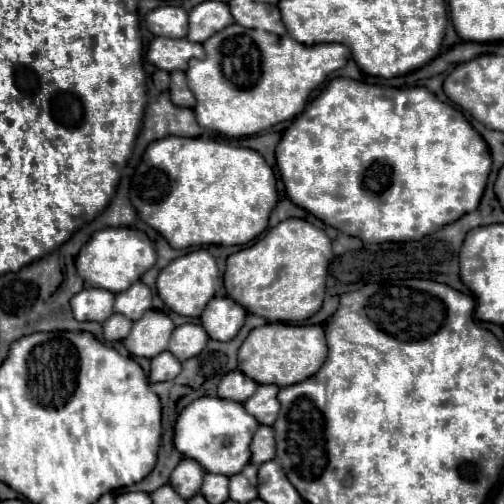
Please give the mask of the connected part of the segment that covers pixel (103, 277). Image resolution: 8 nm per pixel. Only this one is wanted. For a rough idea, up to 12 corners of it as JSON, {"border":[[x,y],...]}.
{"border":[[108,227],[76,257],[88,287],[110,293],[156,263],[146,233]]}

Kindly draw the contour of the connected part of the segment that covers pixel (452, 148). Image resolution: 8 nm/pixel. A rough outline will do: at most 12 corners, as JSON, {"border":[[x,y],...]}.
{"border":[[336,77],[284,131],[290,201],[366,243],[474,211],[492,157],[418,87]]}

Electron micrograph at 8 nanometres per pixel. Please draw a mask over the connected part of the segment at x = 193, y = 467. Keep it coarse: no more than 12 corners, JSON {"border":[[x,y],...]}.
{"border":[[182,459],[170,485],[188,501],[200,491],[204,469]]}

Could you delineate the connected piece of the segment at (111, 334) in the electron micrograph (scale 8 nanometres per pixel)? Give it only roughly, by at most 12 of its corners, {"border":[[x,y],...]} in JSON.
{"border":[[114,313],[102,323],[106,341],[122,341],[130,333],[130,319]]}

